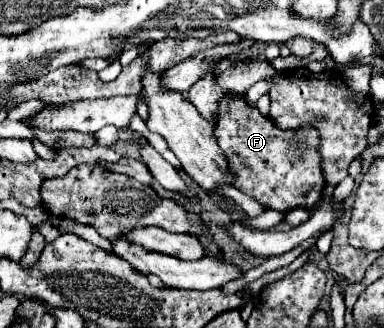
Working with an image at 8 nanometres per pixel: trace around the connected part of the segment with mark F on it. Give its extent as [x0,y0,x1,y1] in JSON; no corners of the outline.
[216,96,326,212]

